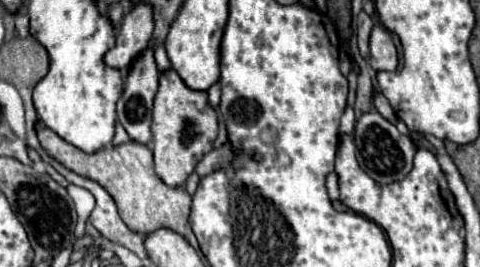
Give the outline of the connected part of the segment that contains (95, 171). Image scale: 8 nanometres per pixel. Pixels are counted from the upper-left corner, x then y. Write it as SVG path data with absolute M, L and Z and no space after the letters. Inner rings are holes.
M36 123L36 133L38 133L42 147L50 153L50 157L60 161L70 171L100 183L112 195L122 221L132 231L146 235L146 233L152 233L160 227L168 227L168 229L180 233L198 251L196 237L190 231L190 223L188 223L192 199L190 199L190 195L184 187L168 187L154 173L152 151L146 145L142 145L138 141L128 141L128 143L122 143L122 145L108 145L108 147L96 151L96 153L84 153L82 149L70 145L58 133L54 133L52 129L48 129L42 123Z

